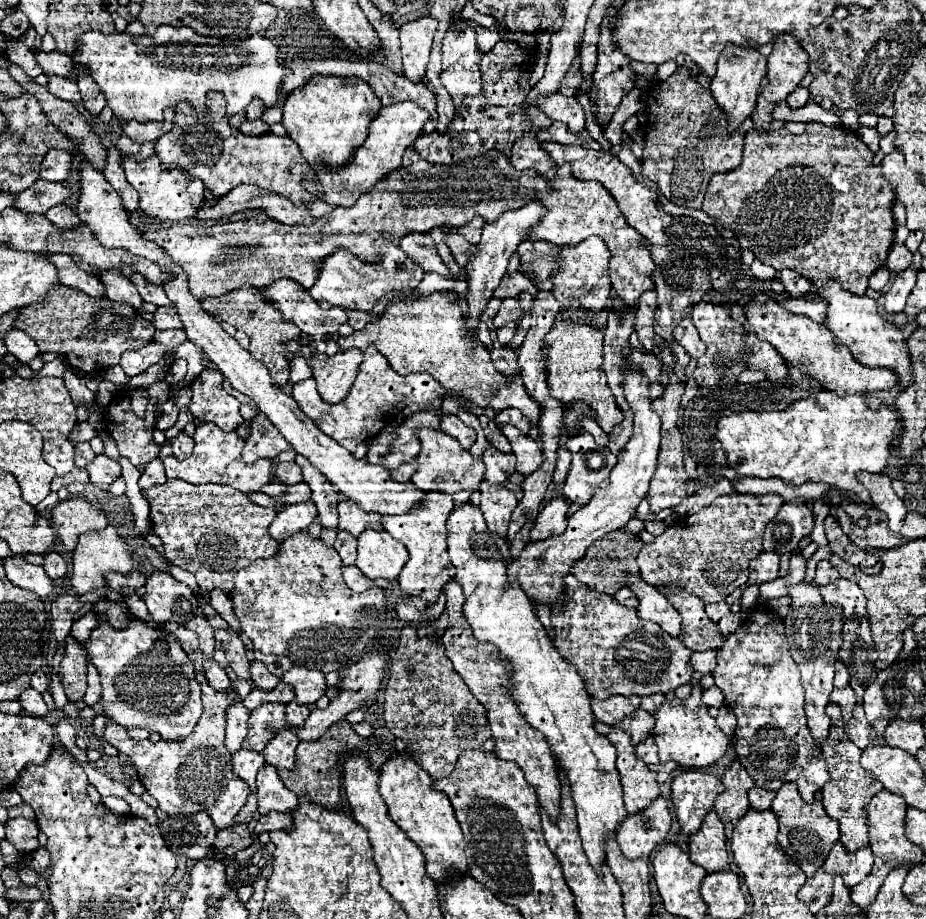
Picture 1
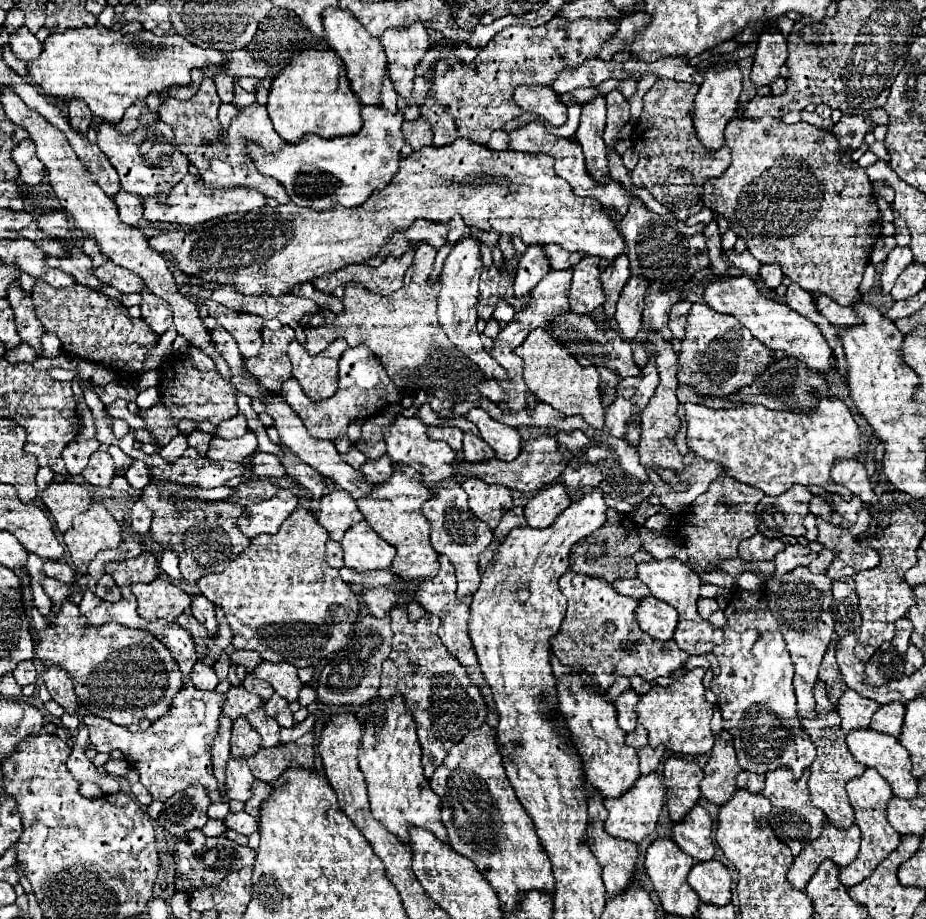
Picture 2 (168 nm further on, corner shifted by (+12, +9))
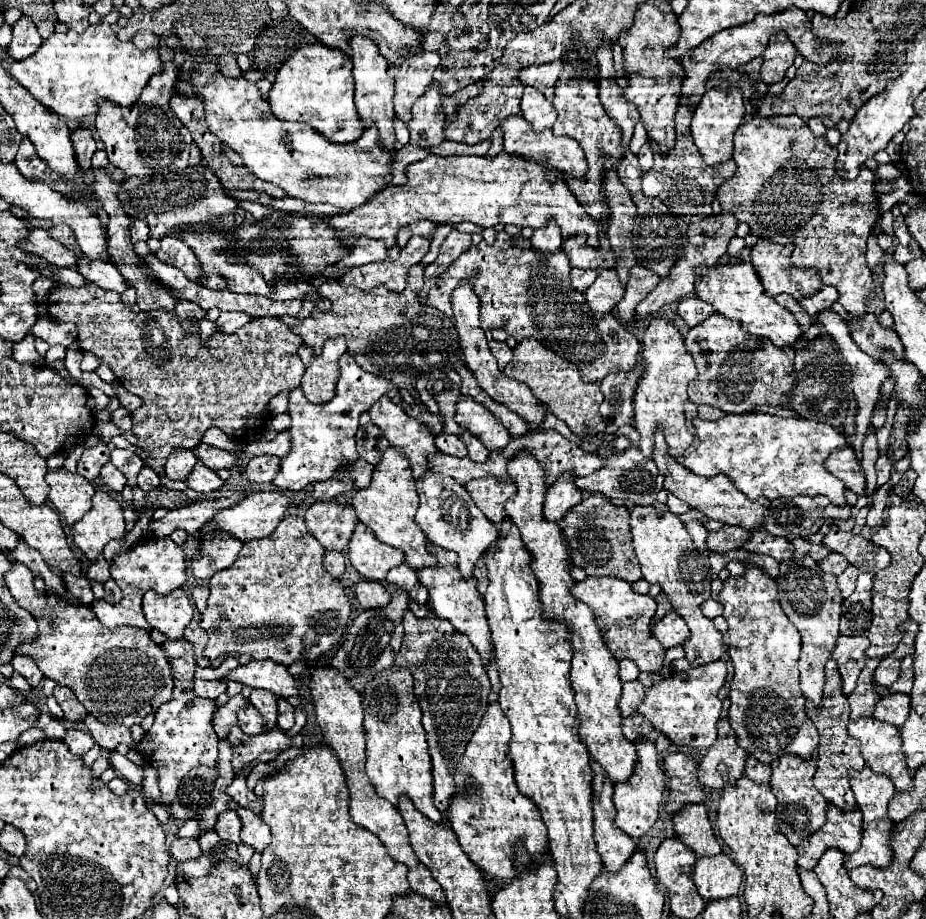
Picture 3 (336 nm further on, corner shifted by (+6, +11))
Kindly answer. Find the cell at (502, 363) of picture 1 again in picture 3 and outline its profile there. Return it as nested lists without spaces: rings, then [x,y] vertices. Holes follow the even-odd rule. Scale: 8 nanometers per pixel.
[[[573,269],[571,277],[573,277],[573,287],[583,293],[587,289],[587,285],[591,285],[595,281],[597,271],[595,269]]]

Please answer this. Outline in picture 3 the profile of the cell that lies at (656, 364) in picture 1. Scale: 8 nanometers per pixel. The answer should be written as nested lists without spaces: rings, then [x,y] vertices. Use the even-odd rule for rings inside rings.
[[[501,231],[501,233],[497,233],[497,241],[493,245],[487,245],[487,243],[471,245],[467,253],[463,253],[459,259],[455,259],[453,265],[441,275],[437,285],[431,287],[431,291],[427,293],[425,305],[437,307],[447,317],[451,317],[449,295],[459,281],[469,279],[471,287],[475,289],[475,293],[481,299],[481,327],[483,329],[501,327],[507,331],[507,335],[515,337],[517,343],[521,343],[527,337],[535,337],[537,341],[547,345],[551,351],[561,355],[563,359],[575,363],[579,367],[583,381],[601,381],[609,373],[631,371],[639,359],[641,343],[635,339],[635,335],[625,331],[625,327],[613,315],[611,315],[611,321],[595,319],[593,313],[589,311],[589,307],[585,305],[585,295],[571,289],[569,271],[571,271],[569,257],[563,251],[559,251],[555,255],[541,255],[541,253],[533,251],[529,241],[523,239],[521,235],[509,237],[505,231]],[[511,255],[527,255],[527,265],[517,261],[517,257],[511,257]]]

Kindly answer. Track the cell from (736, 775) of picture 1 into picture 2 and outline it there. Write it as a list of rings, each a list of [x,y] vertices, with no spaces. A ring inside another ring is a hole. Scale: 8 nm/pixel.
[[[727,731],[715,735],[715,745],[711,749],[711,757],[703,767],[703,771],[705,779],[699,783],[701,793],[715,805],[727,803],[737,791],[735,777],[741,771],[741,767],[737,765],[731,735]]]

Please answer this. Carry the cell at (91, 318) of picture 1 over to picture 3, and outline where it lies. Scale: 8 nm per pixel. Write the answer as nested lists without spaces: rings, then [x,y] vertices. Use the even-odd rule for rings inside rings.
[[[89,283],[87,287],[63,285],[63,291],[53,289],[53,293],[49,295],[47,313],[55,321],[75,321],[79,333],[77,343],[81,351],[97,355],[105,365],[111,367],[111,371],[129,393],[143,399],[142,406],[131,413],[133,433],[139,437],[137,447],[151,453],[145,465],[149,465],[157,473],[163,473],[165,459],[173,449],[199,445],[201,433],[209,427],[219,427],[233,439],[251,437],[257,429],[261,429],[261,421],[267,417],[269,399],[281,391],[299,387],[299,381],[303,377],[303,363],[297,355],[297,347],[303,343],[303,339],[275,317],[255,317],[231,335],[217,331],[211,337],[209,345],[203,345],[199,333],[183,335],[175,313],[167,313],[163,309],[133,311],[131,307],[123,305],[121,295],[105,291],[93,283]]]

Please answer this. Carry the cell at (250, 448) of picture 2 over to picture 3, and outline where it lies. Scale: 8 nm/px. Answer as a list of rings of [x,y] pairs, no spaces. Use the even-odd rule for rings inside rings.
[[[205,443],[197,445],[197,447],[193,449],[193,453],[195,453],[209,469],[215,469],[215,471],[217,471],[217,469],[231,469],[231,467],[235,467],[235,463],[237,463],[237,459],[239,459],[239,455],[233,453],[233,451],[209,447],[209,445],[205,445]]]

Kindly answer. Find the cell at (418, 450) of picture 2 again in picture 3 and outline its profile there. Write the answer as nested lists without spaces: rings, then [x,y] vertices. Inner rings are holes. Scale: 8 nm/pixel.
[[[381,397],[369,409],[369,415],[371,421],[383,431],[387,441],[393,447],[401,447],[407,453],[413,477],[415,479],[423,477],[429,471],[429,455],[437,453],[431,429],[425,423],[409,417],[389,397]]]

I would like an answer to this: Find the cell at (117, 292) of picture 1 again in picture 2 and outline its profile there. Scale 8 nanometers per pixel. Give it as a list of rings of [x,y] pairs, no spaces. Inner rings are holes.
[[[71,247],[69,249],[69,255],[67,257],[46,257],[47,264],[52,268],[59,268],[69,275],[75,277],[75,283],[79,285],[85,285],[85,287],[101,287],[99,279],[95,279],[93,275],[93,261],[87,257],[87,255],[81,255],[81,249],[79,247]],[[71,257],[77,257],[77,259],[71,259]]]

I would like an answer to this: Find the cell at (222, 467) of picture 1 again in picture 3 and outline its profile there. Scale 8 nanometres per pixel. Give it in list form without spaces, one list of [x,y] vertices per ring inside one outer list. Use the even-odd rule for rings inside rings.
[[[197,461],[195,467],[193,467],[193,471],[187,475],[185,485],[189,489],[193,489],[193,491],[209,493],[209,491],[217,491],[223,485],[223,479],[219,475],[215,475],[213,469],[209,469],[201,461]]]

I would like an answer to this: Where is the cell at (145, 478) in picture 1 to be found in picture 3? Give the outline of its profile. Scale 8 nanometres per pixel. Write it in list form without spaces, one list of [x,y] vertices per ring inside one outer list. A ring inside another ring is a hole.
[[[145,465],[145,467],[139,471],[139,475],[137,475],[137,485],[139,485],[143,491],[151,491],[151,489],[155,489],[155,487],[161,485],[161,483],[159,483],[159,475]]]

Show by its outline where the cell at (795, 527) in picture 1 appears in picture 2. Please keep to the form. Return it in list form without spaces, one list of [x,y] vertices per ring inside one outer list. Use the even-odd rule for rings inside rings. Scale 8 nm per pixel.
[[[795,485],[783,495],[765,495],[757,505],[757,529],[769,539],[777,537],[801,537],[805,535],[803,519],[809,513],[809,501],[813,493],[805,485]]]

